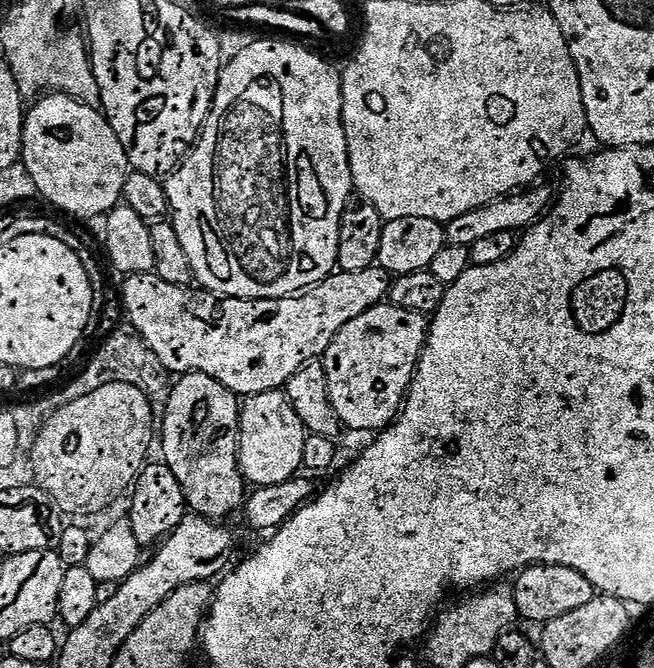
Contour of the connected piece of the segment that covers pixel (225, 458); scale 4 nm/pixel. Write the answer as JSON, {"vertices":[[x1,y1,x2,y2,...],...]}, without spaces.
{"vertices":[[200,372,185,379,172,396,166,420,166,450,186,486,185,505,195,514,219,518,236,496,231,485,239,475,239,409,239,397,230,398,221,383]]}

